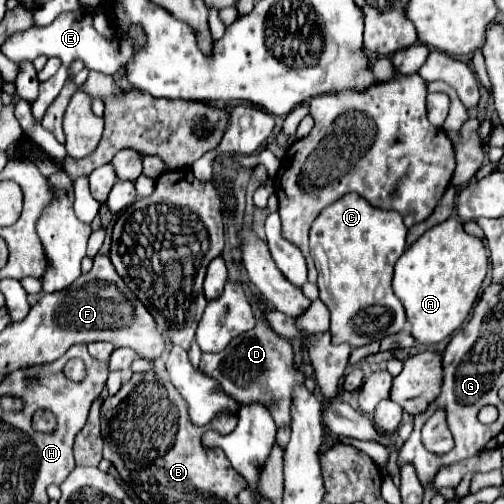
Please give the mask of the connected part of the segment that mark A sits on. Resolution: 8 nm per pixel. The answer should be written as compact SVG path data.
M458 217L428 229L396 261L392 289L402 301L412 337L422 345L434 345L450 337L472 311L486 277L486 251L480 239L462 229Z

